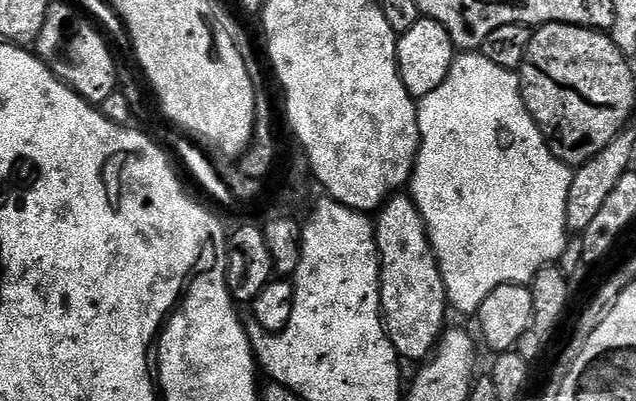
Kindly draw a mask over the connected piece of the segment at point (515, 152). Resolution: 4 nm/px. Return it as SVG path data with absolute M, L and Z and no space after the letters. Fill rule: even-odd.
M461 53L454 58L443 85L439 85L439 89L424 95L417 103L417 120L419 121L421 144L417 154L417 164L413 167L411 198L425 222L425 228L443 277L443 285L446 293L449 294L450 308L454 312L457 310L461 315L473 317L483 305L483 301L487 301L487 293L491 293L491 289L504 283L532 284L534 277L544 267L558 262L557 258L565 251L567 189L571 189L573 171L570 164L554 157L549 146L545 144L540 127L531 117L529 110L525 108L525 102L521 96L520 78L507 69L499 69L499 65L487 61L487 57L483 57L480 53Z

